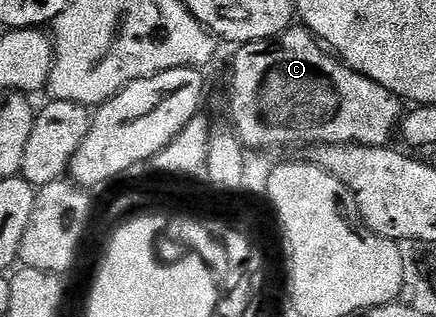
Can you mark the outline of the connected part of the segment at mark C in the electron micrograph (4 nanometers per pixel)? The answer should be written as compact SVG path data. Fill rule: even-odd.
M292 25L283 35L276 39L261 39L255 43L243 43L237 48L234 55L234 64L230 67L230 88L226 91L226 111L230 114L230 119L234 122L233 130L239 139L242 140L242 146L247 149L253 147L294 147L297 143L310 143L309 145L325 145L327 147L336 147L339 145L357 145L360 147L389 147L399 130L402 116L404 114L403 100L393 95L384 85L376 85L368 77L356 73L352 68L343 63L337 55L331 53L323 44L319 43L311 31L307 31L301 25Z

